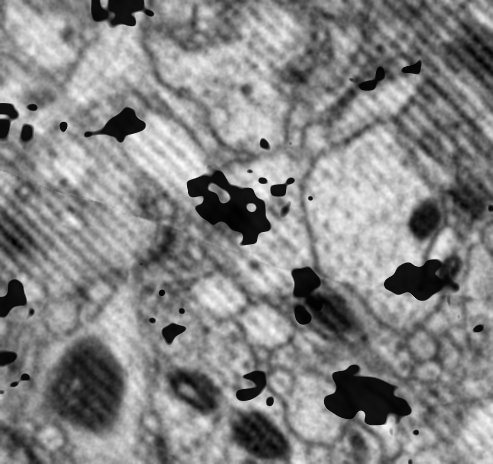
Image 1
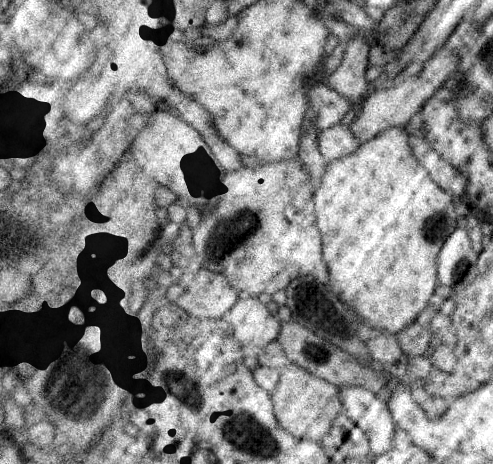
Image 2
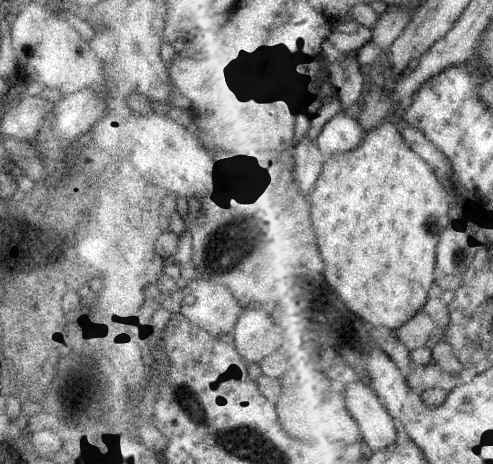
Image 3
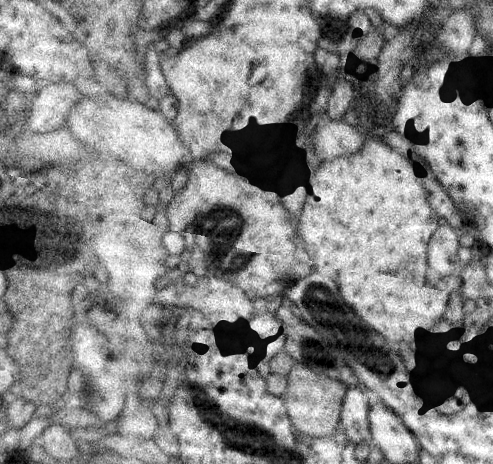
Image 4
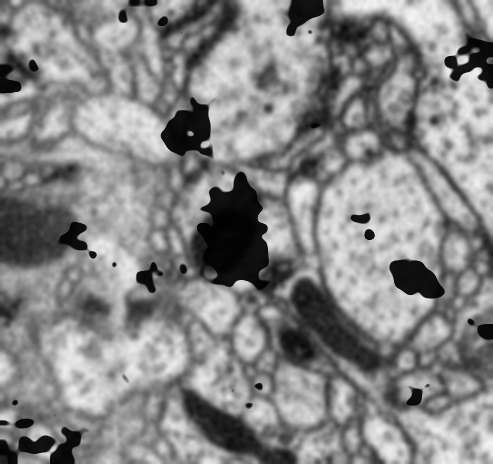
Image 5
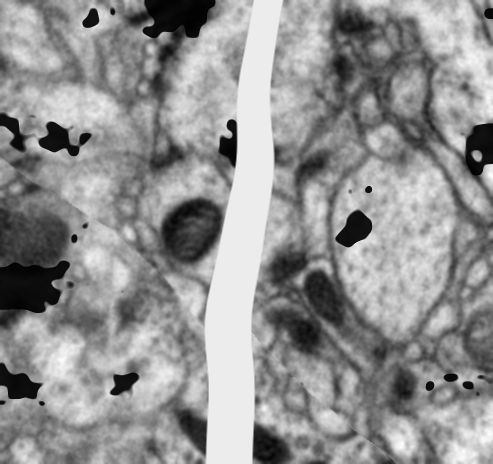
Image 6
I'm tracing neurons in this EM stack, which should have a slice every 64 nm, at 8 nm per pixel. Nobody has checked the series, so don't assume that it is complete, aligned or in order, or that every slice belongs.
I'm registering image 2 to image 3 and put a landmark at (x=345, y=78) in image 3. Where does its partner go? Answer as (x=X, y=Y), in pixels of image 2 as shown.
(x=348, y=86)

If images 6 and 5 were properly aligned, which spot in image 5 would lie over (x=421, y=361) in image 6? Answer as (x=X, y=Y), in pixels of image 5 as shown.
(x=415, y=371)

